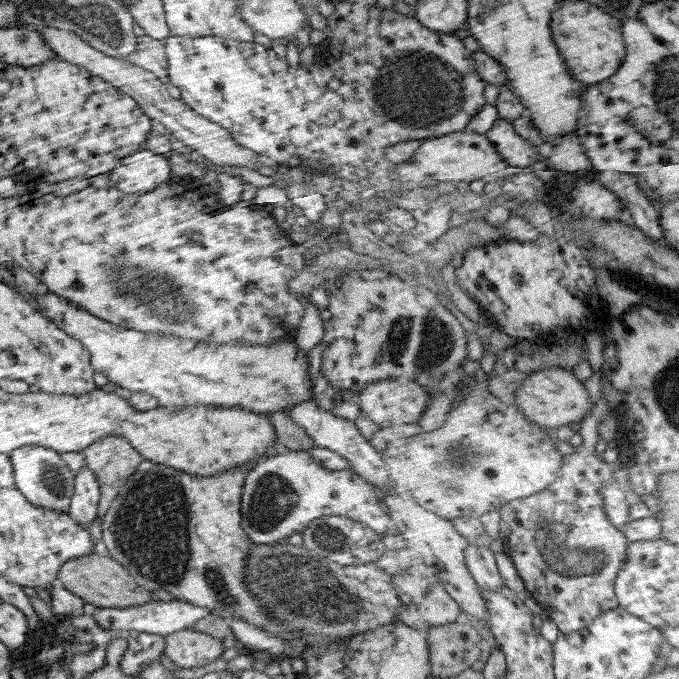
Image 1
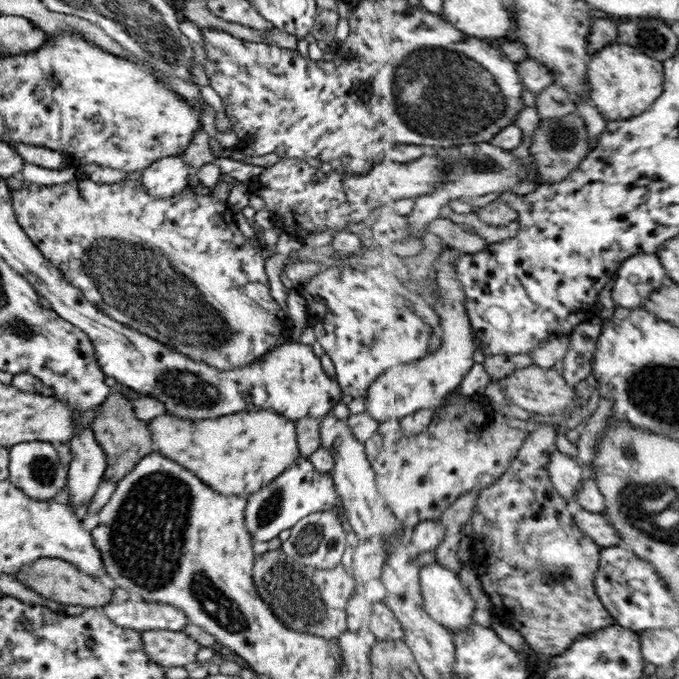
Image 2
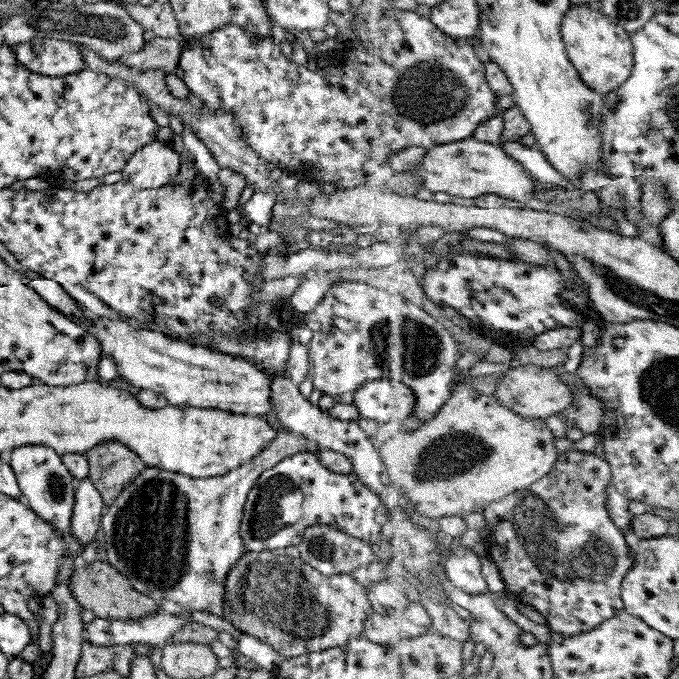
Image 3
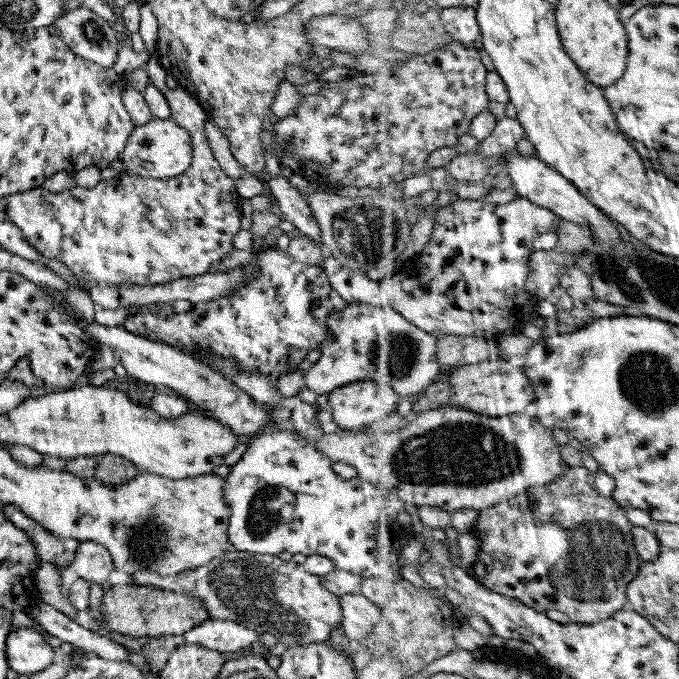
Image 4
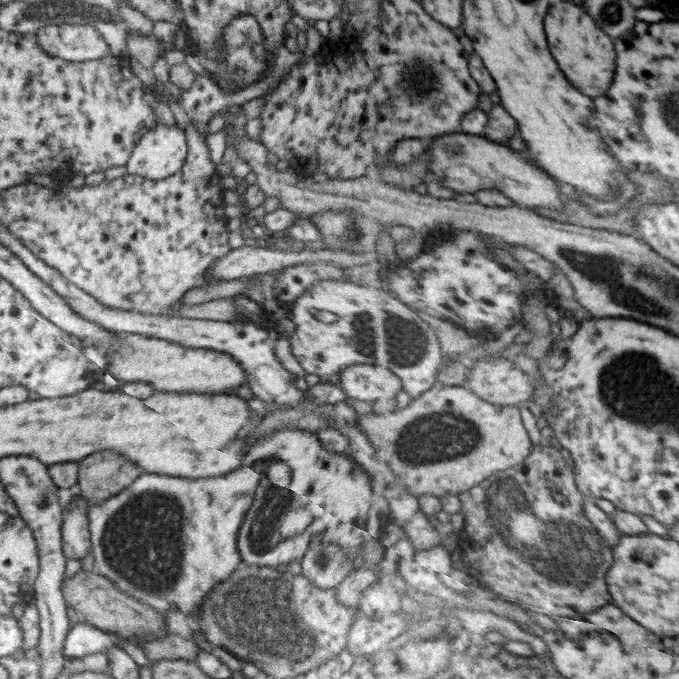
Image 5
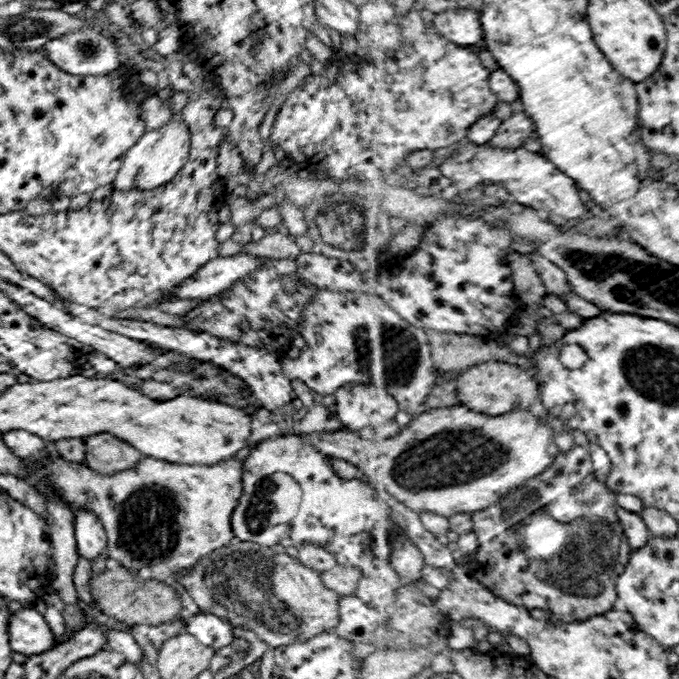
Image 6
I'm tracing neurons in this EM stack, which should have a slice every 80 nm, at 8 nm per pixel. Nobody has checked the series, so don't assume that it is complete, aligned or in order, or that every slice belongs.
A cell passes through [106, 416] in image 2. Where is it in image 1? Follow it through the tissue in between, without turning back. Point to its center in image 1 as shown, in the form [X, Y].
[112, 461]

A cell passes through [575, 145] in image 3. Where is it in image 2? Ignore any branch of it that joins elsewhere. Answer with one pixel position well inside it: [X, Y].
[554, 25]

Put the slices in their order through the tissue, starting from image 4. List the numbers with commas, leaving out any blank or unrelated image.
4, 6, 5, 3, 1, 2

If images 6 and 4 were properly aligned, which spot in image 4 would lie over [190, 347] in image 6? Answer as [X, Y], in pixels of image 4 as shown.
[200, 355]

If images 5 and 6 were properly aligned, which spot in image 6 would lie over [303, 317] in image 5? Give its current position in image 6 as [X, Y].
[303, 328]

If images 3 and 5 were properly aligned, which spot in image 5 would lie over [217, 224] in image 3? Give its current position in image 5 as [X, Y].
[217, 219]

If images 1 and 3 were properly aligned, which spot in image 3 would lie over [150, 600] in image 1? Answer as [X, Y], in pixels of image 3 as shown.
[145, 609]

